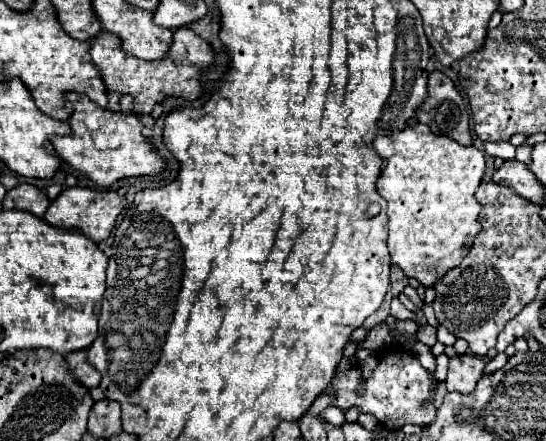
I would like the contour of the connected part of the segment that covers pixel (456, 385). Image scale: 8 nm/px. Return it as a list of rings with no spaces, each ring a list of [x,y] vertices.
[[[464,353],[464,355],[450,359],[448,379],[446,379],[448,391],[472,393],[476,389],[478,379],[484,375],[484,367],[486,363],[472,353]]]

